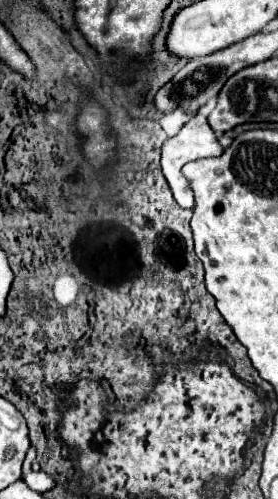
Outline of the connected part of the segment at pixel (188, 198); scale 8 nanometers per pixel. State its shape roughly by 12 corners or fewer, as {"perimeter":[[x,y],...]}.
{"perimeter":[[195,114],[161,150],[181,208],[193,208],[183,164],[223,152],[207,116]]}

